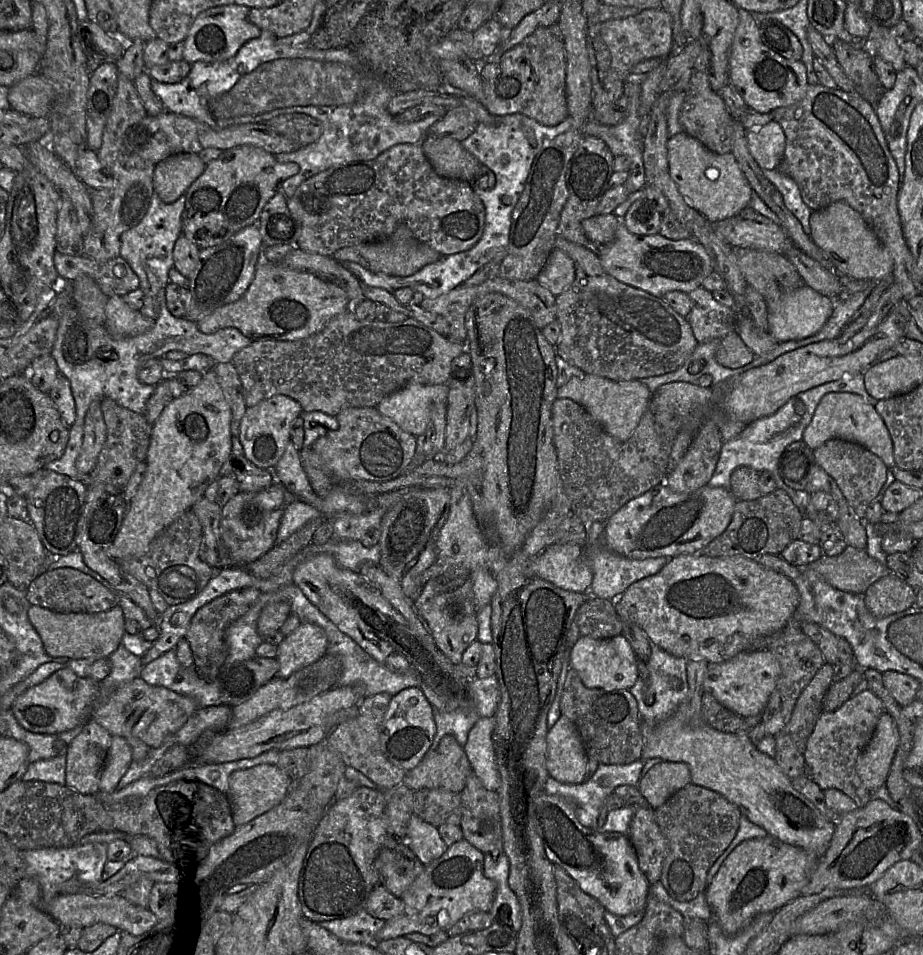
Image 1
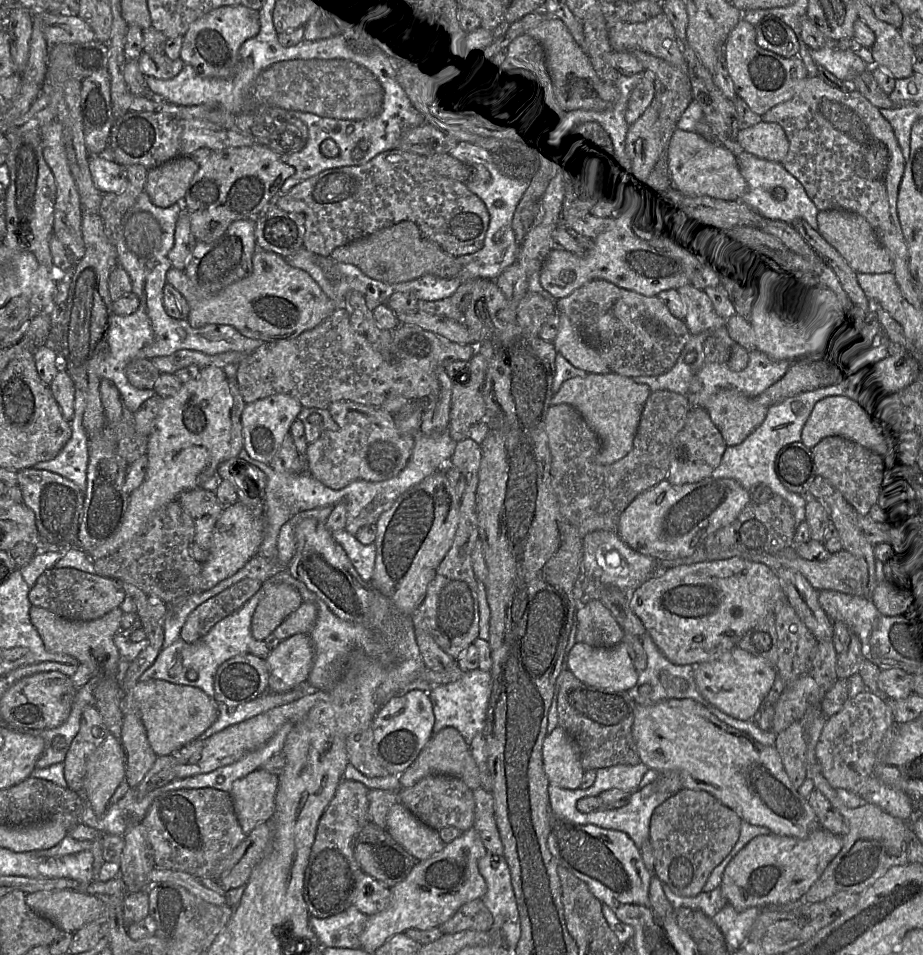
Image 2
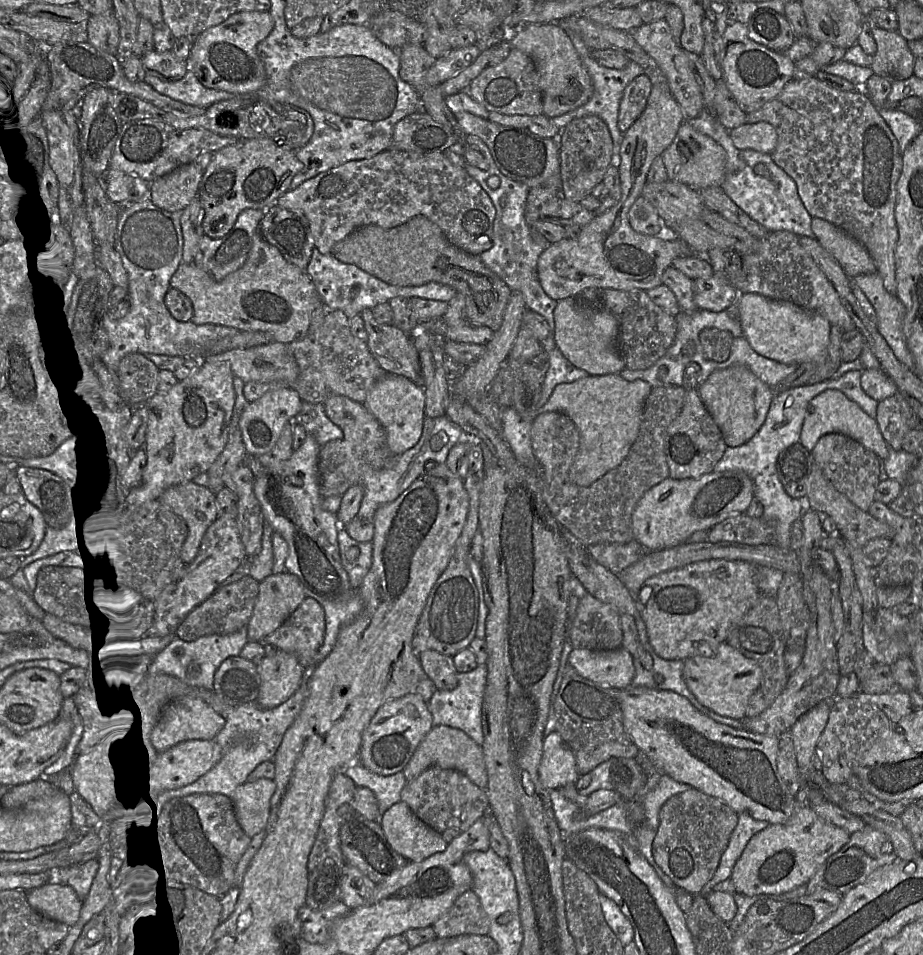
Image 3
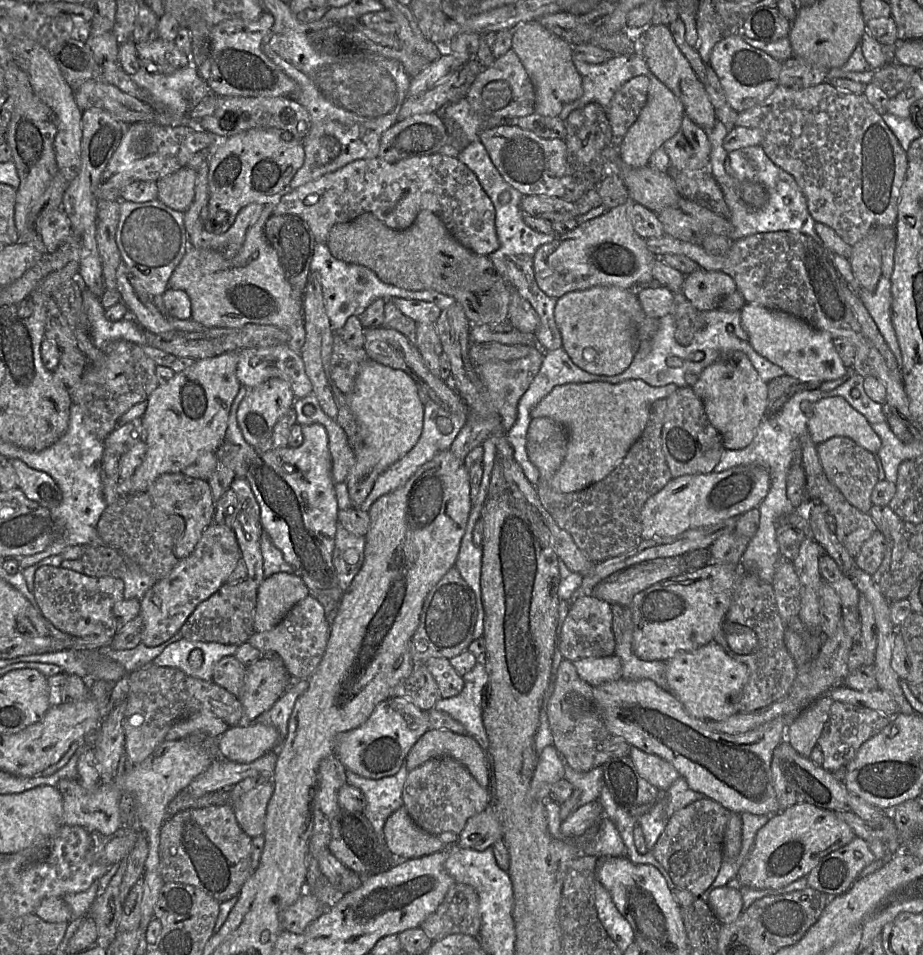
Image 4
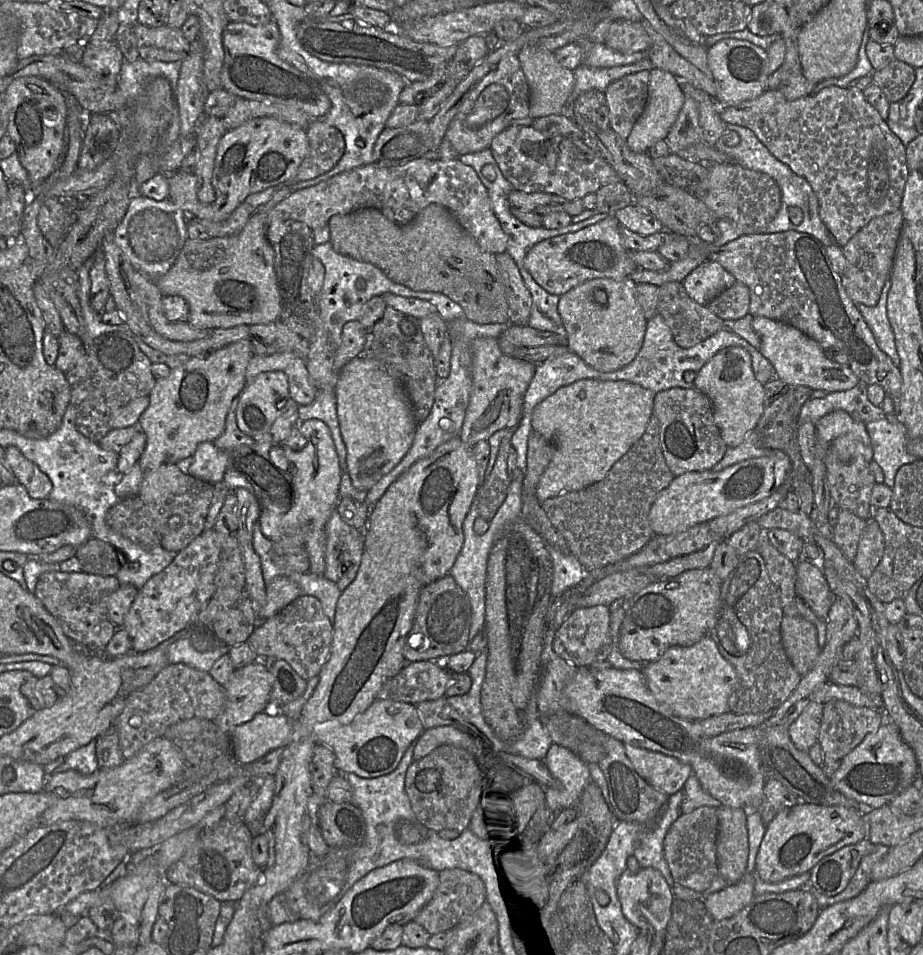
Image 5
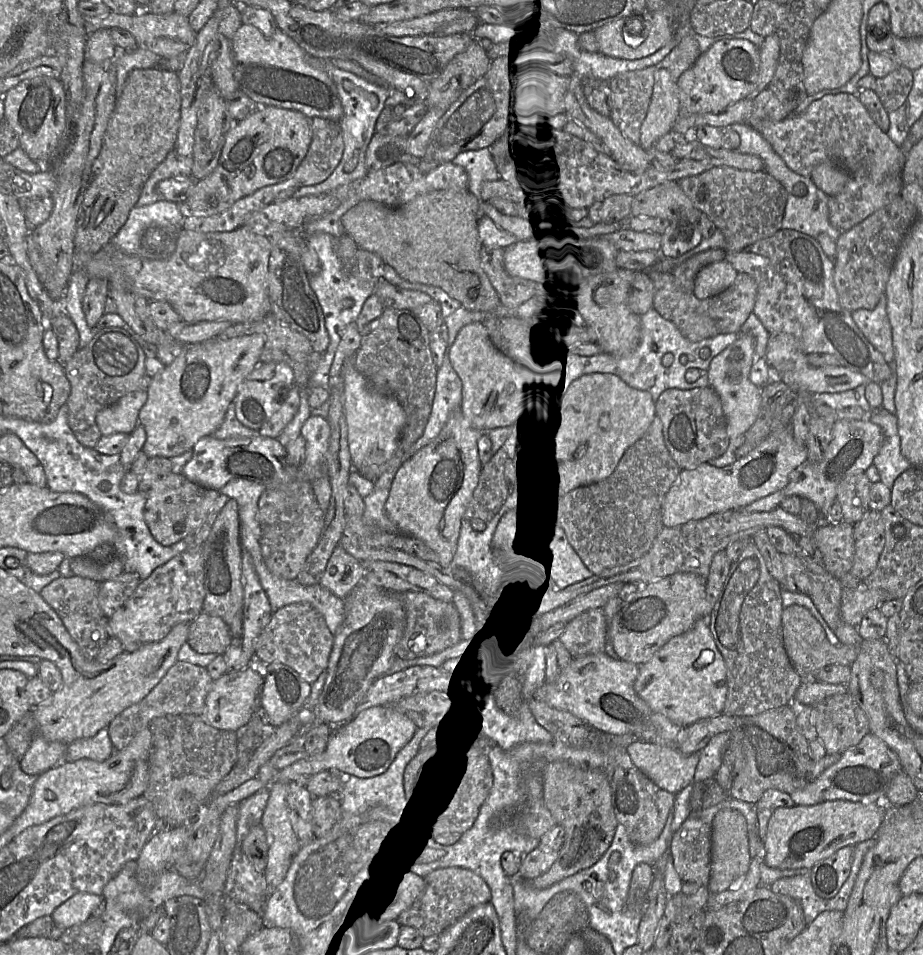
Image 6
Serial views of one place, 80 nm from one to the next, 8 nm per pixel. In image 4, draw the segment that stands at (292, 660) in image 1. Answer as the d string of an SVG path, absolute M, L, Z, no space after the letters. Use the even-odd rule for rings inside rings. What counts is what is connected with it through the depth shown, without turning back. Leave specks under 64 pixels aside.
M261 657L247 666L244 685L237 697L243 706L244 718L254 721L270 710L292 680L282 659Z

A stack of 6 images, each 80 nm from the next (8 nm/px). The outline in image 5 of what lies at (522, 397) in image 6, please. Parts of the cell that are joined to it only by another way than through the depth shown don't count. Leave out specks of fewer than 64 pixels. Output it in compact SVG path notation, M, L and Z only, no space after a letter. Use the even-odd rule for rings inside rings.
M491 337L476 338L471 342L472 390L466 415L458 437L468 447L487 440L493 433L518 425L522 416L525 392L535 374L536 364L505 355L498 340Z

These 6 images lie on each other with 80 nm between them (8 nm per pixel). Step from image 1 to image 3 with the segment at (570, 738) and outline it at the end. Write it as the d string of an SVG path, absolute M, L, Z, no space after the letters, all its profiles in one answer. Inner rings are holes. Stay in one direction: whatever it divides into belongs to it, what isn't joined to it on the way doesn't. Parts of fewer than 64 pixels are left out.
M556 731L544 740L538 772L542 785L549 791L575 785L580 777L572 751Z

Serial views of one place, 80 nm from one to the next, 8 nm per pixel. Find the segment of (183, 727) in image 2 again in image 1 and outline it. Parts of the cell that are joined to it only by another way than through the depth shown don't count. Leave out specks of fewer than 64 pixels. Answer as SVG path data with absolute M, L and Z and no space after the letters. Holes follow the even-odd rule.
M137 676L114 689L92 712L89 719L104 727L111 736L121 736L125 739L136 737L151 749L158 749L169 735L183 727L197 709L197 703L191 697L163 686L150 685Z

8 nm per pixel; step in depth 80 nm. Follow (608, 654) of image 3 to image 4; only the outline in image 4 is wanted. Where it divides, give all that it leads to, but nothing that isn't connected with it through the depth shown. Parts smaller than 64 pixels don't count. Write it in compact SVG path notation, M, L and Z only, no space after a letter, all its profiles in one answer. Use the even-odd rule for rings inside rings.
M615 654L573 662L579 676L592 686L622 678L622 663Z

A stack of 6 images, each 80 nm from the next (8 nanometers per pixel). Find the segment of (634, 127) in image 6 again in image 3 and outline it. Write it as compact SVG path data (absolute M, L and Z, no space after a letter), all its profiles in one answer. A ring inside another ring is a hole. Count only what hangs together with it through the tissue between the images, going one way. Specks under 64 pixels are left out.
M642 74L624 89L618 113L618 128L623 134L645 110L652 87L650 78Z

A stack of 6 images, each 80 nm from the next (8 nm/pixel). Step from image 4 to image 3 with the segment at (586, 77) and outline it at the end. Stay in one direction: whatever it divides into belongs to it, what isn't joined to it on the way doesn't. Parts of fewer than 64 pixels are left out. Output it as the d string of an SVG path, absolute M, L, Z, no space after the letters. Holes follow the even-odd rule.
M566 30L565 32L571 39L578 54L580 55L580 58L584 66L586 67L588 71L588 74L591 78L591 81L594 87L594 92L587 103L576 108L575 110L572 110L563 115L551 118L552 122L559 129L562 130L569 122L571 122L572 120L576 118L581 118L583 116L588 116L588 115L595 115L601 118L606 123L611 134L611 138L613 142L613 162L614 162L613 165L616 165L616 167L618 167L619 169L618 164L619 164L619 158L620 158L620 147L621 147L621 142L623 138L623 133L618 128L618 113L619 113L620 101L622 99L623 92L626 86L634 78L644 74L644 70L639 64L631 60L622 69L613 69L613 68L603 67L590 56L591 49L584 43L582 38L577 33L571 30Z

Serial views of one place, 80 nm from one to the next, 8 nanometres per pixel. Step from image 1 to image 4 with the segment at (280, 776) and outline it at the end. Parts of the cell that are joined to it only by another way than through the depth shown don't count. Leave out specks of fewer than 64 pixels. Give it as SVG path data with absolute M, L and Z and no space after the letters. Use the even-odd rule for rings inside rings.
M268 780L243 795L233 805L236 820L251 838L264 833L268 802L274 792L274 783Z

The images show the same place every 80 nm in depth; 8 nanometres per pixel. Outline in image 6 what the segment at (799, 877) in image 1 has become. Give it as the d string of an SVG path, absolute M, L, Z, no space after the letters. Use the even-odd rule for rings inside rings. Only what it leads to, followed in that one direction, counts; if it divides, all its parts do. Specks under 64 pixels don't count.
M885 799L882 803L829 800L814 805L796 804L790 808L778 808L770 817L766 836L763 841L765 850L764 863L776 869L811 869L818 861L829 857L837 850L873 838L883 821L886 809L885 804Z

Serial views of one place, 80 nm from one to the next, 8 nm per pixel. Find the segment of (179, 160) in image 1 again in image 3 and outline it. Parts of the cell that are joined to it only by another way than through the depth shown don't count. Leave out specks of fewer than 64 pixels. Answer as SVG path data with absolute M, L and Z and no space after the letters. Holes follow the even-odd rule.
M194 161L149 183L152 202L168 211L184 210L197 196L203 169Z

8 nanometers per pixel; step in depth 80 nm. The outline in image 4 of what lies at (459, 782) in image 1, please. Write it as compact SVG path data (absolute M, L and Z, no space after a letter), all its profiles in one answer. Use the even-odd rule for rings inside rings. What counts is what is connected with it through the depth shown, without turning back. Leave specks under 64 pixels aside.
M429 729L414 744L406 757L408 771L426 761L447 756L462 763L480 786L489 785L488 758L478 742L469 735L447 729Z

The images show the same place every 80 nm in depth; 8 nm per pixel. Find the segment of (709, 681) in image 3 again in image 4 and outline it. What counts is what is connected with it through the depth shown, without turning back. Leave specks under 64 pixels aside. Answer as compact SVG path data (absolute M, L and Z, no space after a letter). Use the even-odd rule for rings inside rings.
M714 640L688 652L679 652L666 661L668 690L681 702L693 717L708 720L724 720L737 713L732 697L737 696L748 679L745 664L729 656Z

